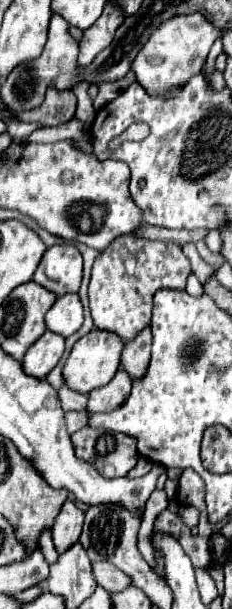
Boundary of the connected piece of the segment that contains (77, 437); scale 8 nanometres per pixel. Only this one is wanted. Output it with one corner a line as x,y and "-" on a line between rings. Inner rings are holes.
84,427
72,433
72,445
76,455
94,465
104,477
126,477
138,461
136,441
126,433

